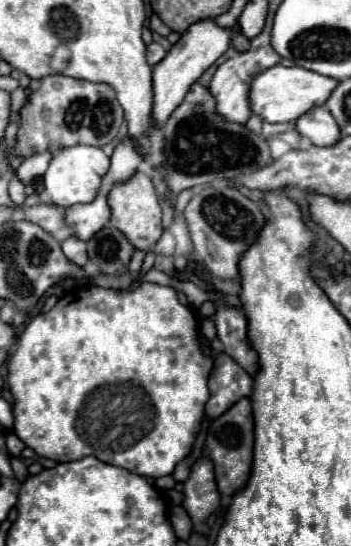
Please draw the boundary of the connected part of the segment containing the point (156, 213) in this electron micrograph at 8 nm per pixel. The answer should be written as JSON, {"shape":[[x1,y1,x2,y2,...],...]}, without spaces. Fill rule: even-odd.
{"shape":[[136,172,130,180,116,184,108,196,108,204,112,208,112,226,118,228,128,242,132,244,132,248,136,250,152,250,156,246,156,242,162,236,162,210,158,204,158,196,154,192,154,184,152,180,144,174,144,172]]}

